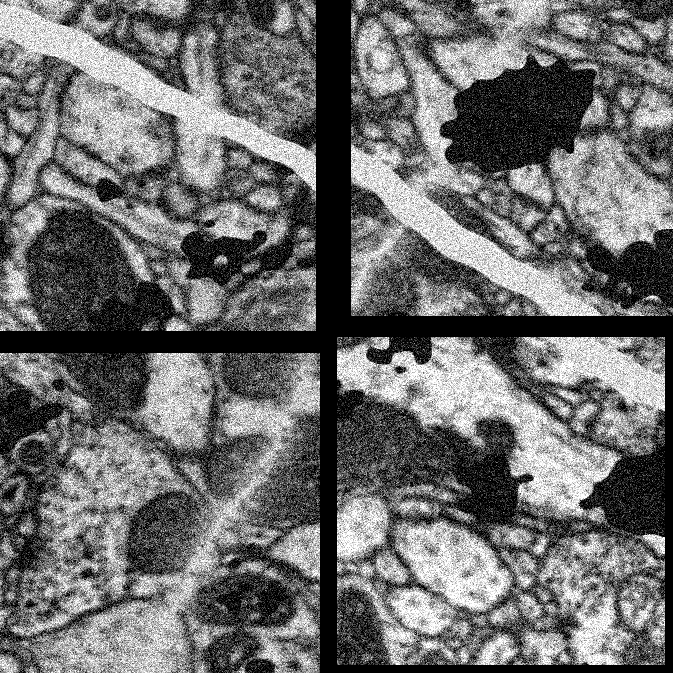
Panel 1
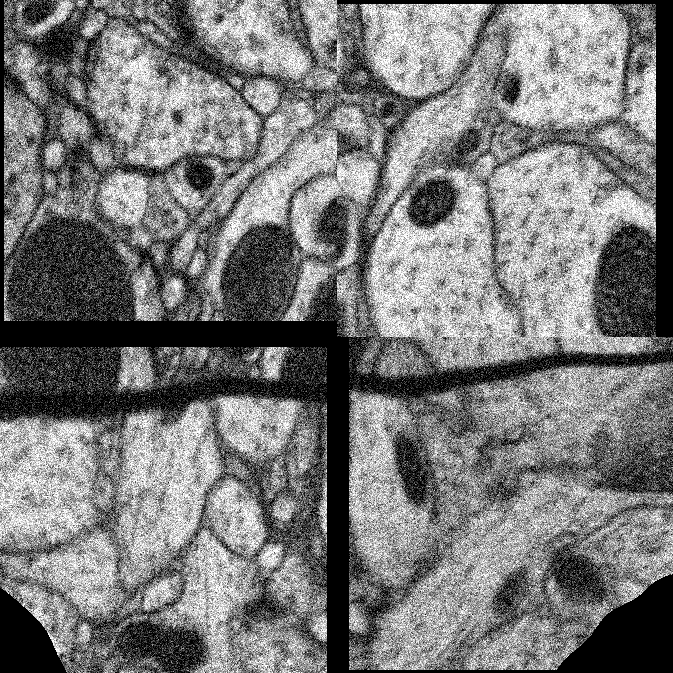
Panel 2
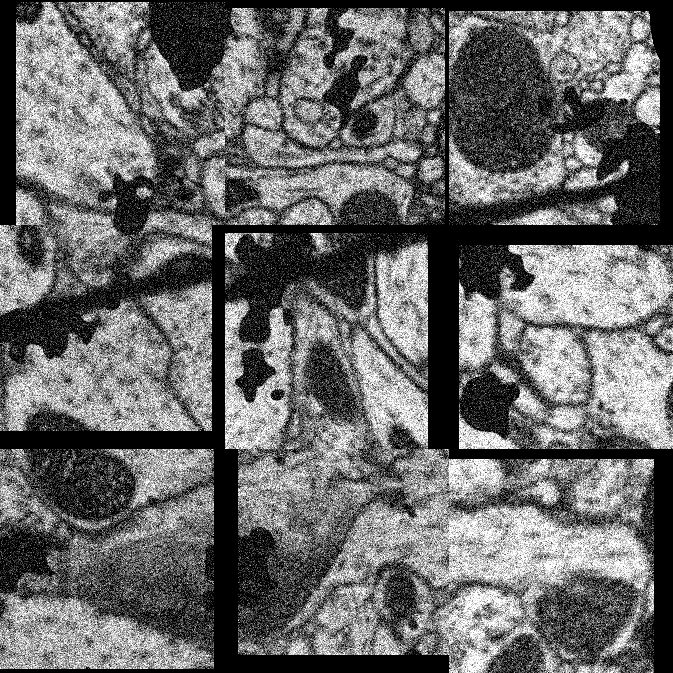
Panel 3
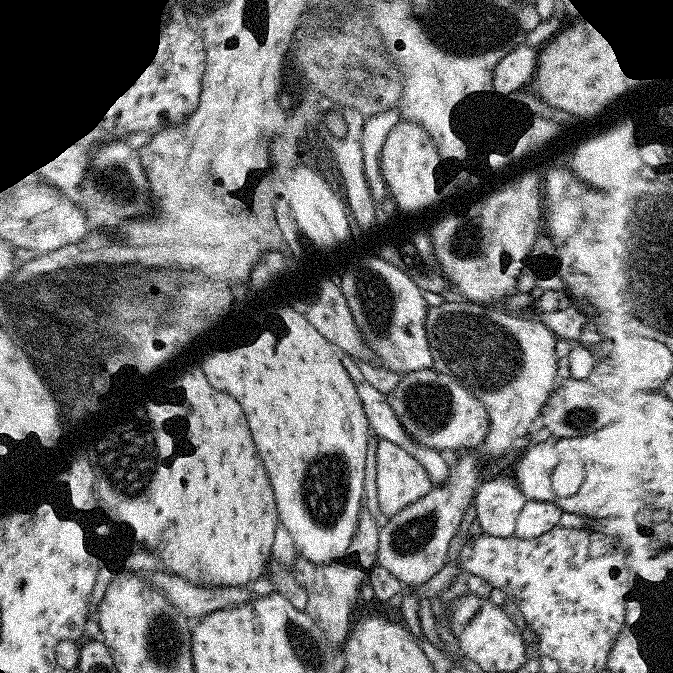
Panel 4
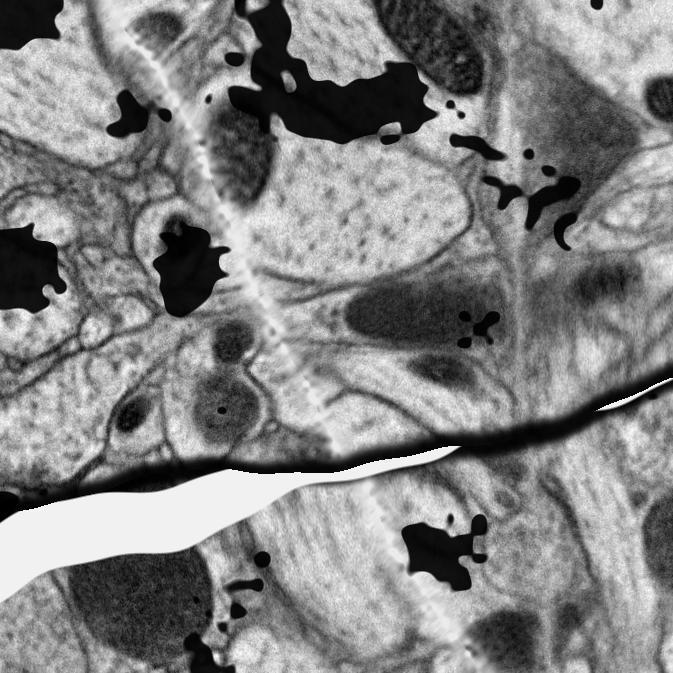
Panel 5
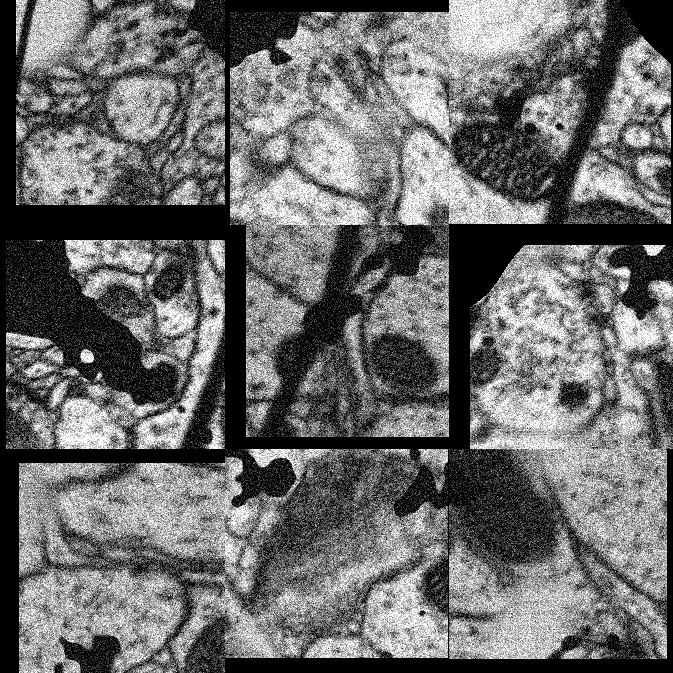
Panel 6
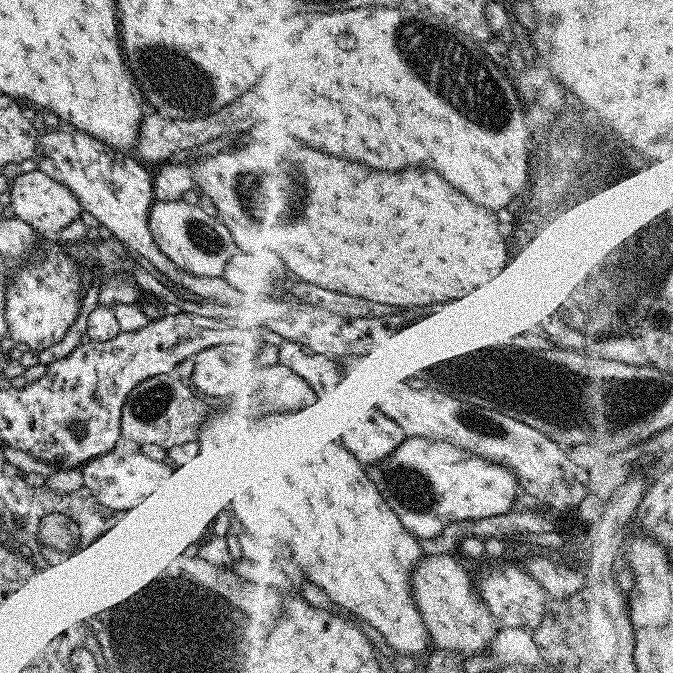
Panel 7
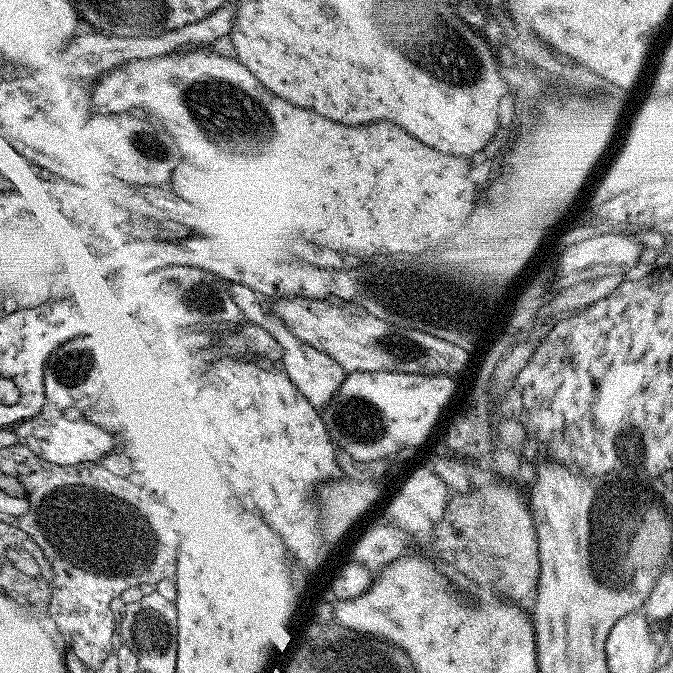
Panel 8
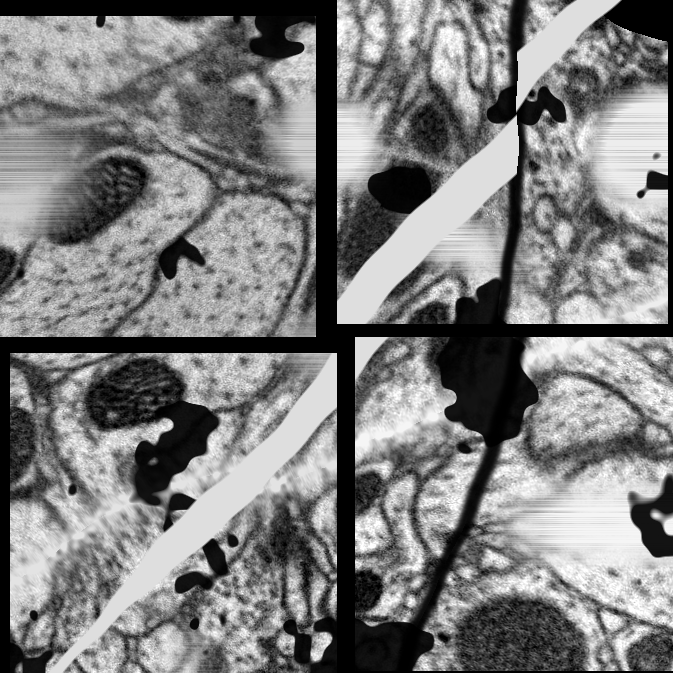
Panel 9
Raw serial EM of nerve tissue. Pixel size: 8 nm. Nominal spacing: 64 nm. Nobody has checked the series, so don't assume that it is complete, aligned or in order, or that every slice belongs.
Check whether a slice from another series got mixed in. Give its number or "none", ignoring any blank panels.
1

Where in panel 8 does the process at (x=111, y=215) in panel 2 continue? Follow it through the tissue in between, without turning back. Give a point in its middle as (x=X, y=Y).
(x=62, y=443)

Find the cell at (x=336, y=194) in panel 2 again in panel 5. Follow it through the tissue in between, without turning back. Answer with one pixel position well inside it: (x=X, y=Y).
(x=227, y=345)

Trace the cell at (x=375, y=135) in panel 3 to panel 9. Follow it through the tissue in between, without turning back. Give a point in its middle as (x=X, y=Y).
(x=373, y=586)

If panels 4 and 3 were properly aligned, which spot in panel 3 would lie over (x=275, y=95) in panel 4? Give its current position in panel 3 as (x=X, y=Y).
(x=523, y=504)

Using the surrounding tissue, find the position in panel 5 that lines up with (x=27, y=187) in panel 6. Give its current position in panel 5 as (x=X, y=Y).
(x=39, y=351)

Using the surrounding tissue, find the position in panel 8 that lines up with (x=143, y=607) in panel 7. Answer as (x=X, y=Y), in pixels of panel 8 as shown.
(x=58, y=506)

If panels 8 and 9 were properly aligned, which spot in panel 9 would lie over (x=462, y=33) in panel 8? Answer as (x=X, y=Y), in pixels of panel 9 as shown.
(x=95, y=158)

